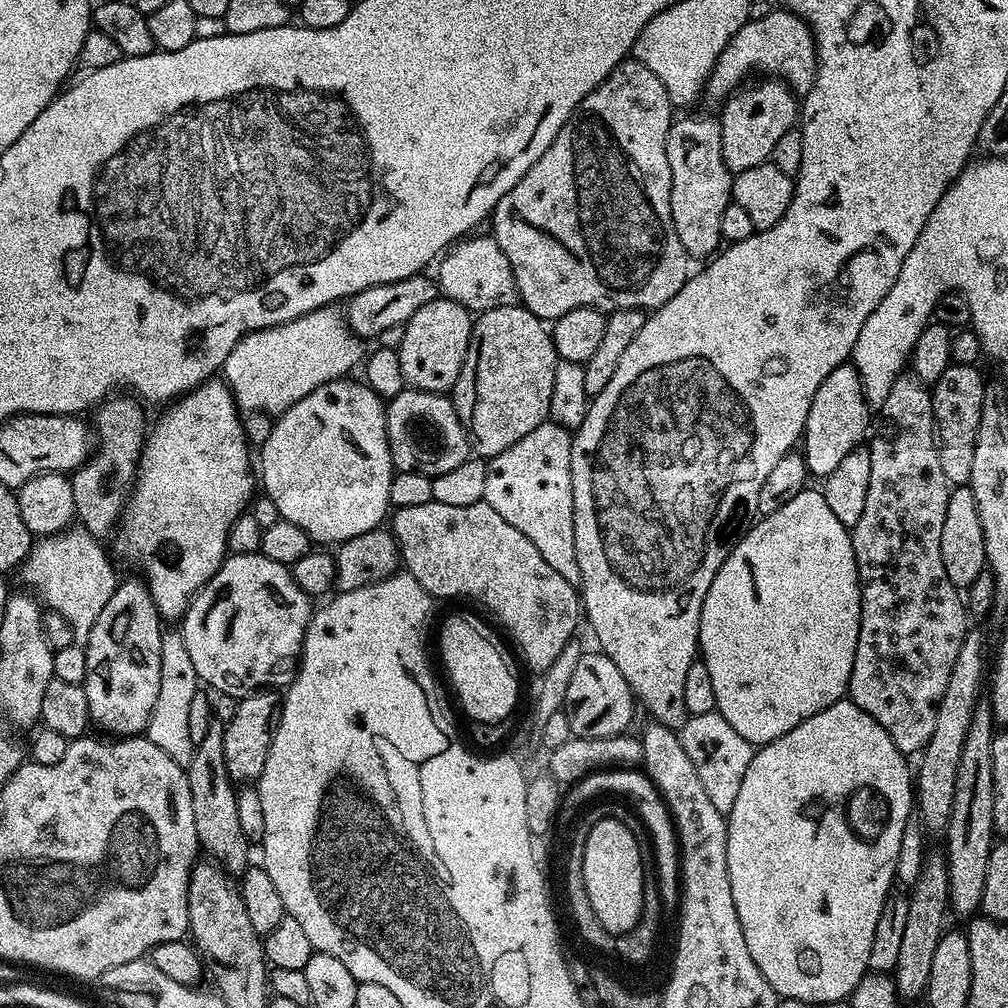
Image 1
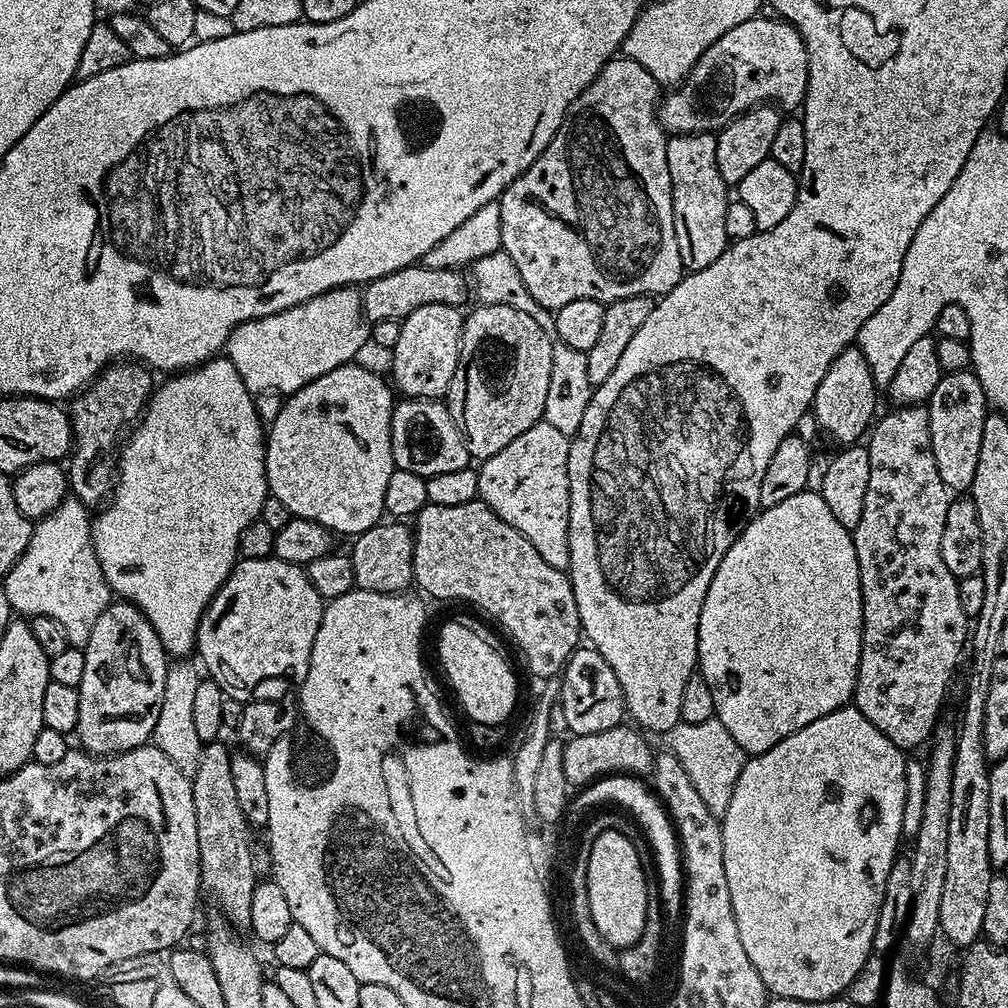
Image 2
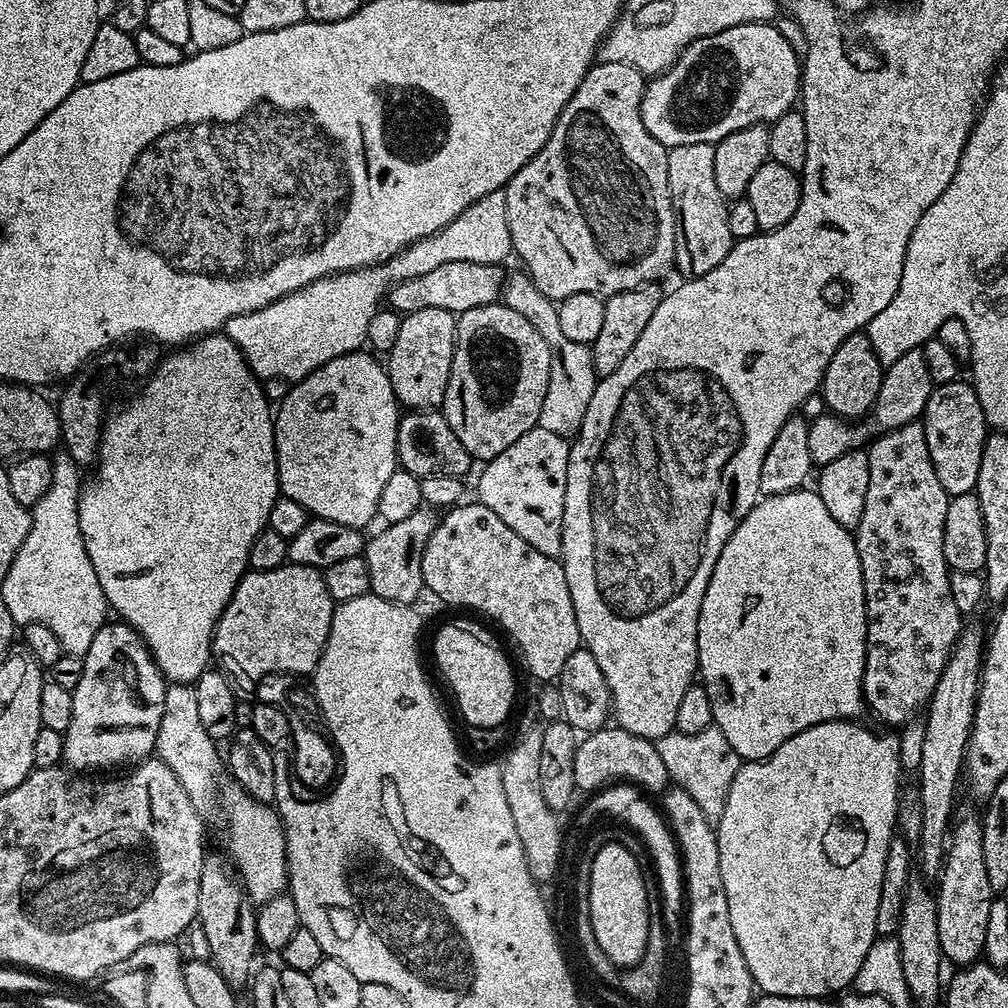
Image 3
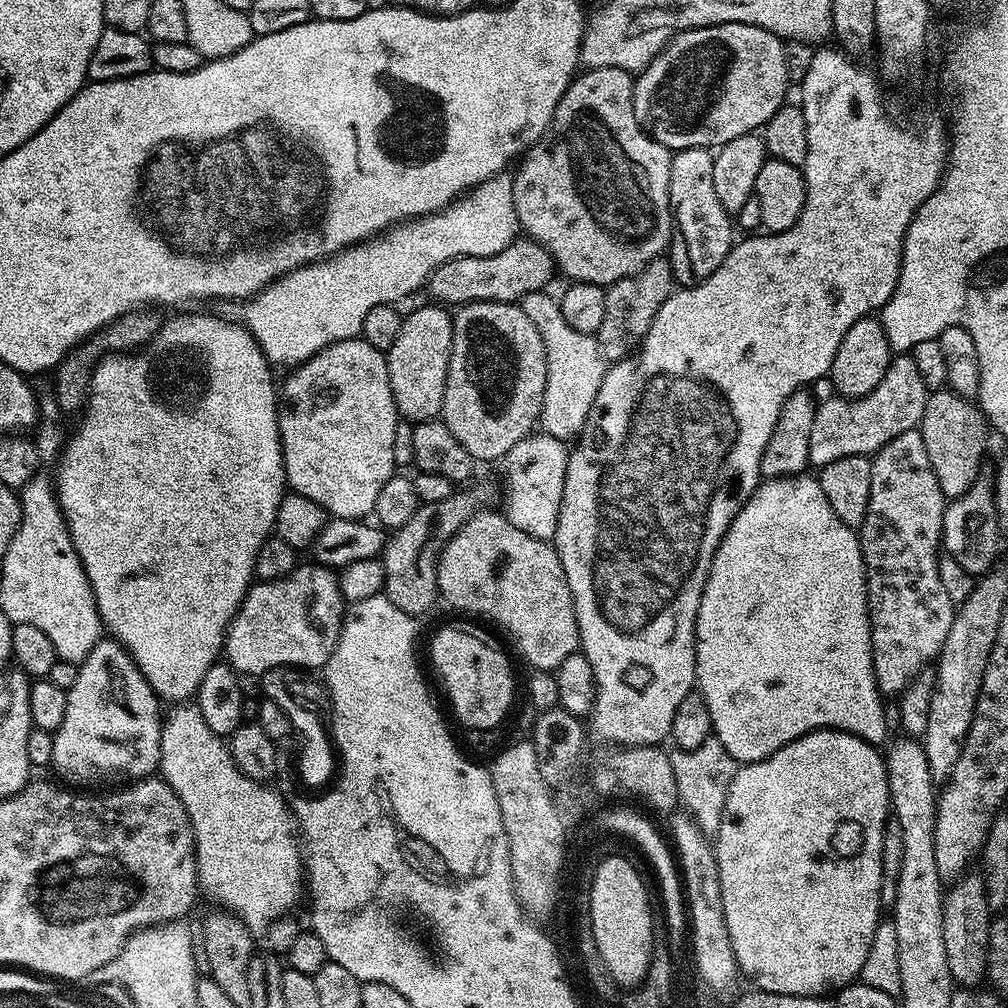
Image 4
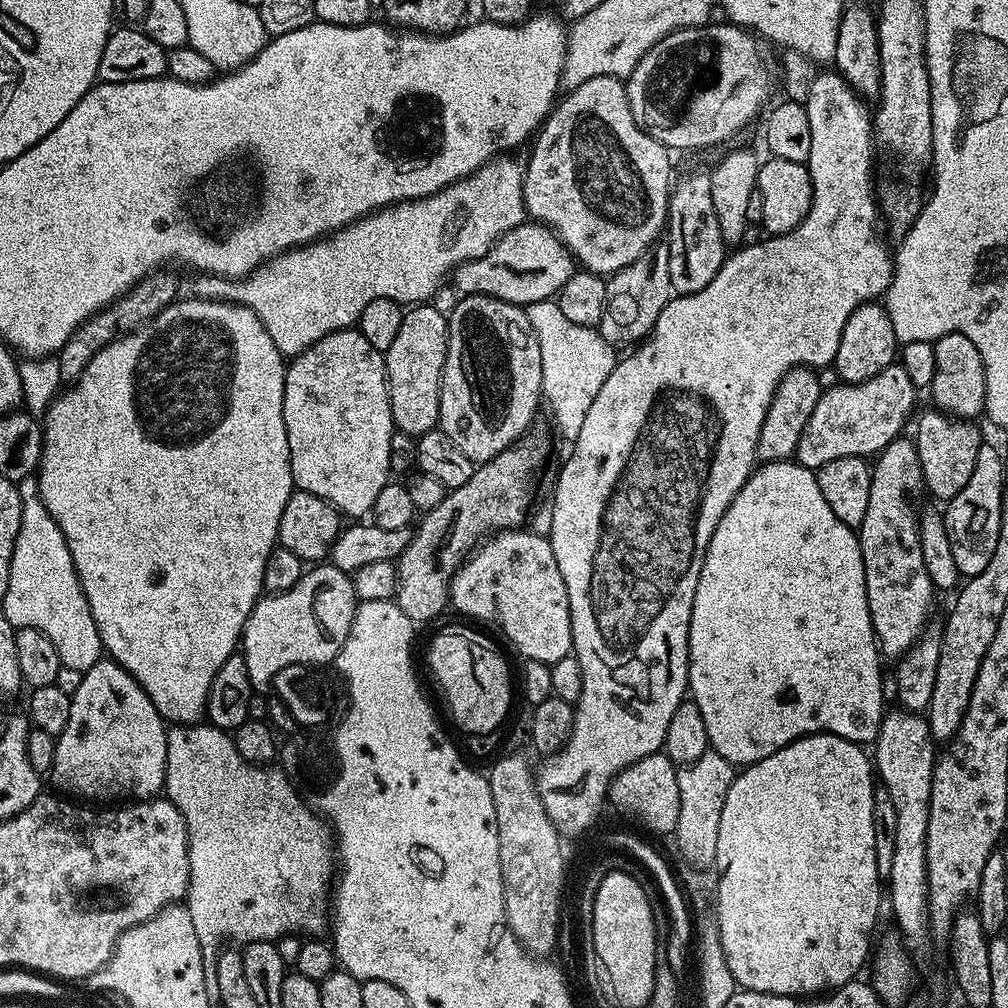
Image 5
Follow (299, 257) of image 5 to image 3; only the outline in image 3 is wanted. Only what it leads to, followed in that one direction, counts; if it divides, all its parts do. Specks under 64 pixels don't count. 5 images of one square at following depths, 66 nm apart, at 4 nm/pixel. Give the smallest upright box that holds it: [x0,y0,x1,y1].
[222,191,511,382]

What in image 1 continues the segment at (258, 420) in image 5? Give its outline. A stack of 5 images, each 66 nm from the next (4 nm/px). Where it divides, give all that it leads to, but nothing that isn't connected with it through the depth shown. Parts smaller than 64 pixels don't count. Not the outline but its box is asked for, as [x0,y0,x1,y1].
[115,379,254,621]

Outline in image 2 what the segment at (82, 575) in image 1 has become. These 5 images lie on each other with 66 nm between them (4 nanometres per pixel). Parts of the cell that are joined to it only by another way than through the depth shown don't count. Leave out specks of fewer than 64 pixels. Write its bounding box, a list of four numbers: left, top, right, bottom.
[2,497,114,646]

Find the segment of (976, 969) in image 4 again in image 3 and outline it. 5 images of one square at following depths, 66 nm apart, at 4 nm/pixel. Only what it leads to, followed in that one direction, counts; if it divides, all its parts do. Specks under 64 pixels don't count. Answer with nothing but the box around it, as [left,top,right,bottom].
[935,815,994,966]

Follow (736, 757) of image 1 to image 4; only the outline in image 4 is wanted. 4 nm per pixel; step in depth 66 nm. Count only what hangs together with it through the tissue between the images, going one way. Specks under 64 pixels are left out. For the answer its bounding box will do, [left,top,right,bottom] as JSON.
[670,738,738,837]

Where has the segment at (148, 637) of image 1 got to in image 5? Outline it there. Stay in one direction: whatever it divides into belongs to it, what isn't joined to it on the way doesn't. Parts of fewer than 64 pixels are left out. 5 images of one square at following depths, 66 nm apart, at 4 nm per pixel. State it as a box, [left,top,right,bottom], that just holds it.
[50,658,169,802]

